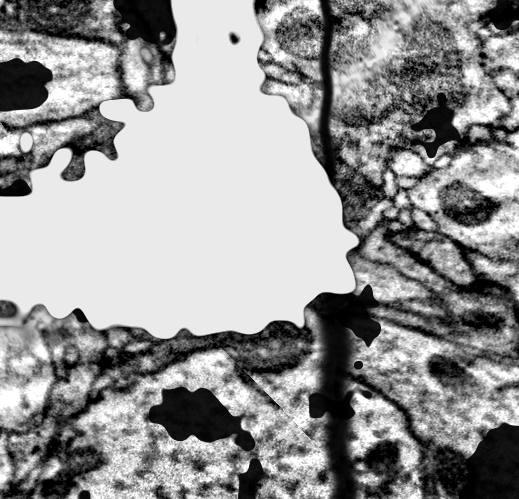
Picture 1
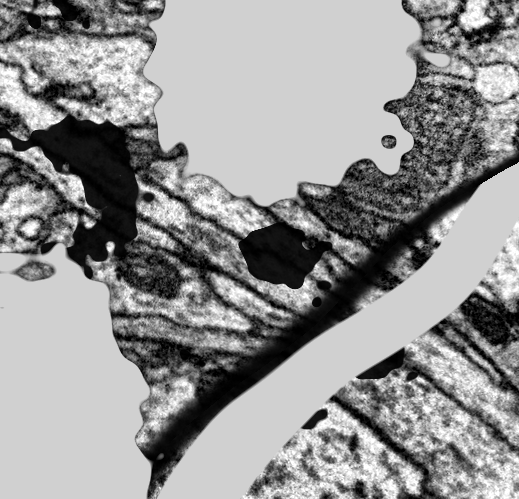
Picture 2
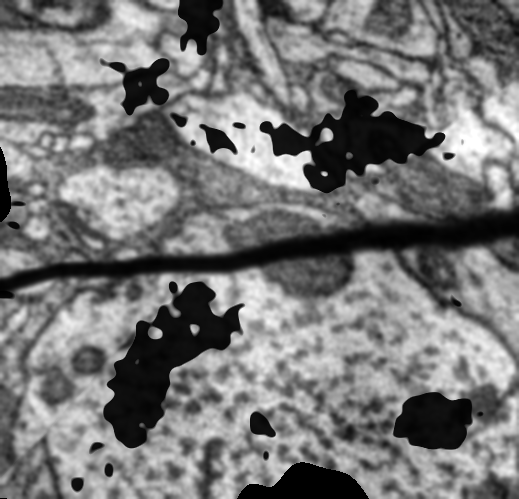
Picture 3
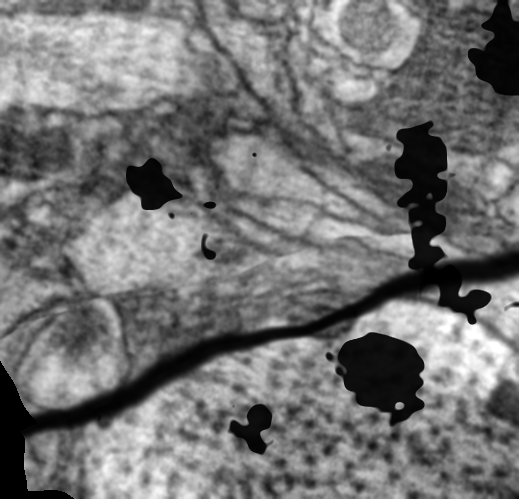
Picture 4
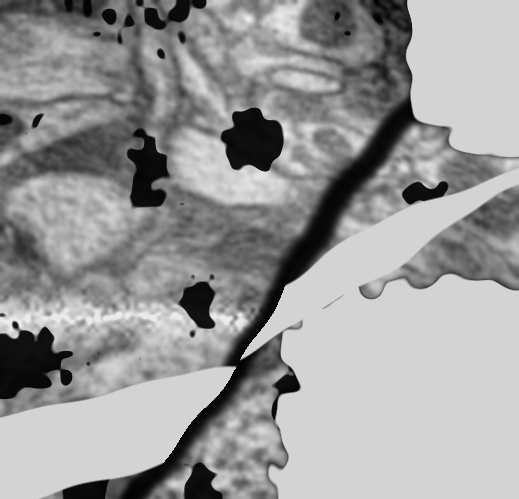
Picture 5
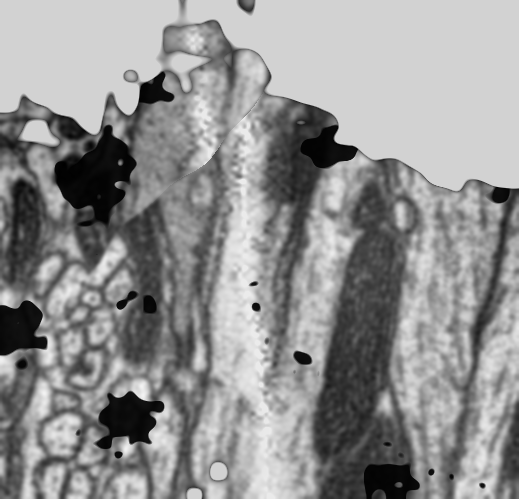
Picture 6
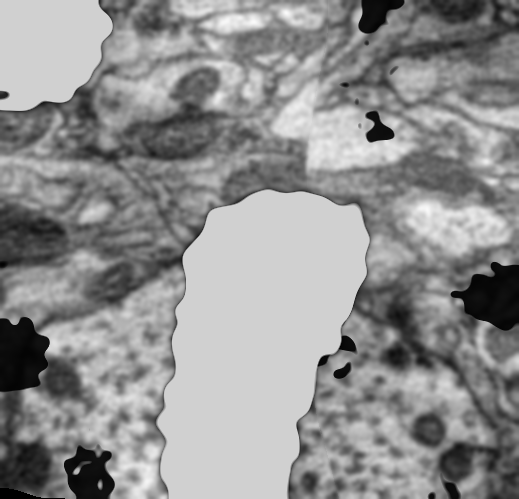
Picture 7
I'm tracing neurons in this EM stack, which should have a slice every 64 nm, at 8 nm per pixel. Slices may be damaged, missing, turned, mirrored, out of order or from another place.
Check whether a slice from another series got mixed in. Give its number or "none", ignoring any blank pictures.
6

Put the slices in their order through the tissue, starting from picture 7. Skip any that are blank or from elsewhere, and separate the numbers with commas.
7, 3, 5, 1, 4, 2

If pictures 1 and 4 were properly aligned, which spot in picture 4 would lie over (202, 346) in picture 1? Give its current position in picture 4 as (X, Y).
(255, 312)

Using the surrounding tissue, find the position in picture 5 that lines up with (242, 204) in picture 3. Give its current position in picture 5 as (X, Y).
(196, 224)

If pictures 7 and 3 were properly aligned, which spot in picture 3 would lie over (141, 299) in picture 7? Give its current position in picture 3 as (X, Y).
(416, 297)

